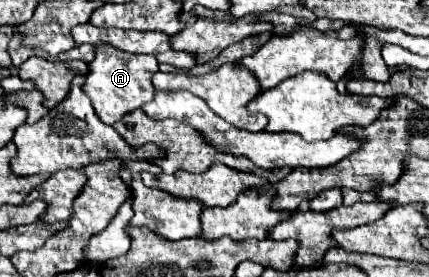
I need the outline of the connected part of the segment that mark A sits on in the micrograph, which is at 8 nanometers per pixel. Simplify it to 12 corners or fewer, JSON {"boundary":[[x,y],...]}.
{"boundary":[[96,47],[82,89],[106,125],[152,101],[154,57]]}

